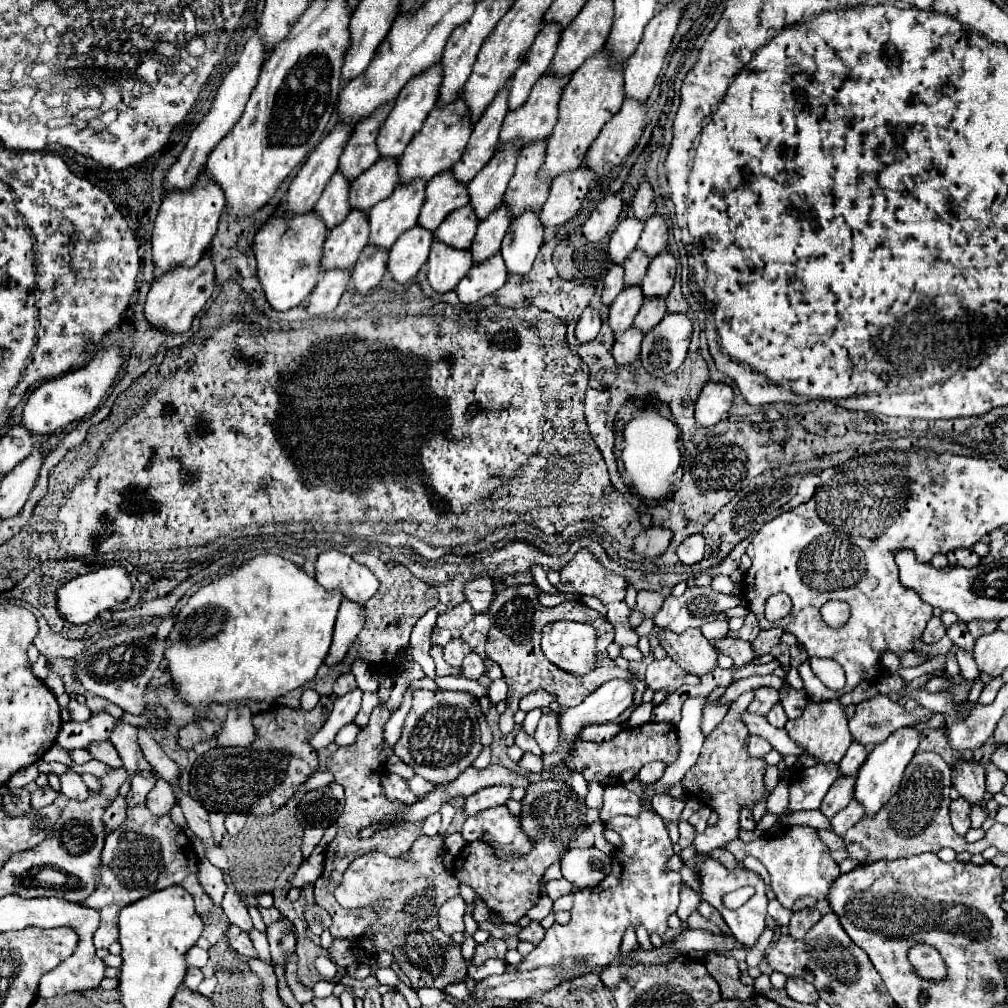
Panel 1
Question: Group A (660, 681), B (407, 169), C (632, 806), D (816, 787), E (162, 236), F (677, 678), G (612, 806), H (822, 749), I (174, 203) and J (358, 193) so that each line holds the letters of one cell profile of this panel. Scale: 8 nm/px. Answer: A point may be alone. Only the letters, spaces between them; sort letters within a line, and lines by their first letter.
A F
B
C G
D
E I
H
J

